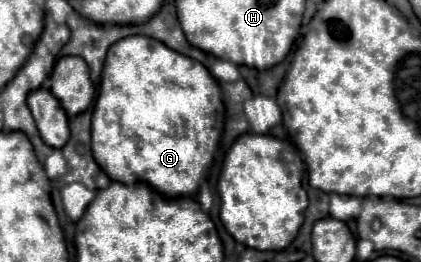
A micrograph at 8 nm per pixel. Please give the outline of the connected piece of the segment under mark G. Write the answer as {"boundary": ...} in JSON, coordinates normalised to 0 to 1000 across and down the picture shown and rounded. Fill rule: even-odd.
{"boundary":[[[302,137],[259,183],[221,420],[216,565],[264,687],[335,695],[392,756],[454,748],[482,695],[530,481],[525,336],[482,244],[354,137]]]}

